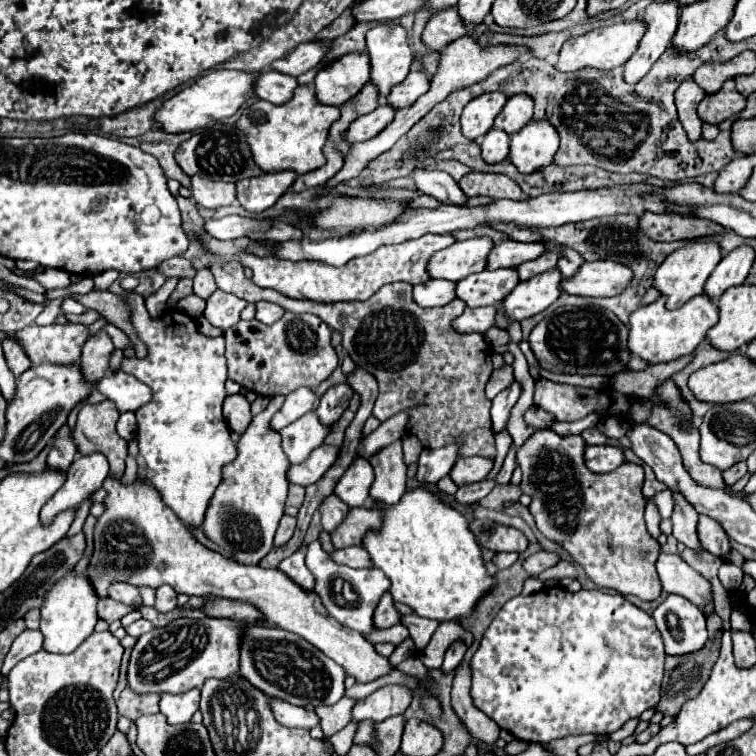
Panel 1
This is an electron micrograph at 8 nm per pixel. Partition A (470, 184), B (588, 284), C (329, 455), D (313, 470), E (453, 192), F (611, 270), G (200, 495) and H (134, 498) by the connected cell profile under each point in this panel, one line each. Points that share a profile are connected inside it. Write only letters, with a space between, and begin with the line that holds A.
A
B F
C D
E
G
H

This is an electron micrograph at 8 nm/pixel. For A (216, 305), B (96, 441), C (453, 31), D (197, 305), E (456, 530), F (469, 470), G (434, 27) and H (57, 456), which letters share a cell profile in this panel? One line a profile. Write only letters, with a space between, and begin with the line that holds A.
A
B
C G
D
E
F
H

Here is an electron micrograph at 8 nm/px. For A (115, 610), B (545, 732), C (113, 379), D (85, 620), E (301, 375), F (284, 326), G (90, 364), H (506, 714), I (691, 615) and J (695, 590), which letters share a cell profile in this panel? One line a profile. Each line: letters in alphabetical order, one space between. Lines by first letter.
A
B H
C
D
E F
G
I
J

